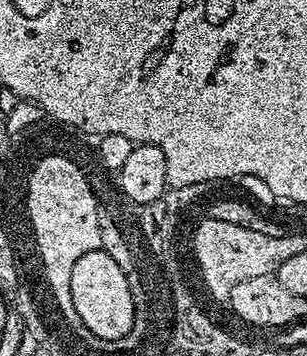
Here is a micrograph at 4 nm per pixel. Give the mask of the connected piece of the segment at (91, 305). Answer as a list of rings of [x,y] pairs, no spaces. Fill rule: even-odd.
[[[106,251],[89,252],[72,268],[70,293],[84,326],[98,338],[124,338],[128,330],[136,327],[136,319],[130,315],[134,302],[132,290],[124,270]]]

